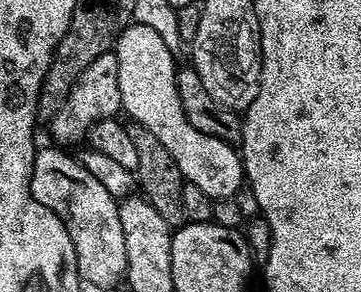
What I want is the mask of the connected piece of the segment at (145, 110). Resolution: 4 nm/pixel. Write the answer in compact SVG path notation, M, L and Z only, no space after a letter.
M131 24L120 31L112 52L116 56L116 73L120 75L120 100L124 114L141 129L152 132L152 136L156 136L156 140L160 140L160 144L168 148L168 156L176 160L176 168L180 168L185 181L196 184L196 188L200 188L200 192L204 192L212 200L233 198L244 185L241 153L231 143L218 139L216 135L200 132L188 122L177 90L179 67L174 66L175 51L170 50L168 44L164 44L164 40L160 40L160 36L152 32L152 28Z

